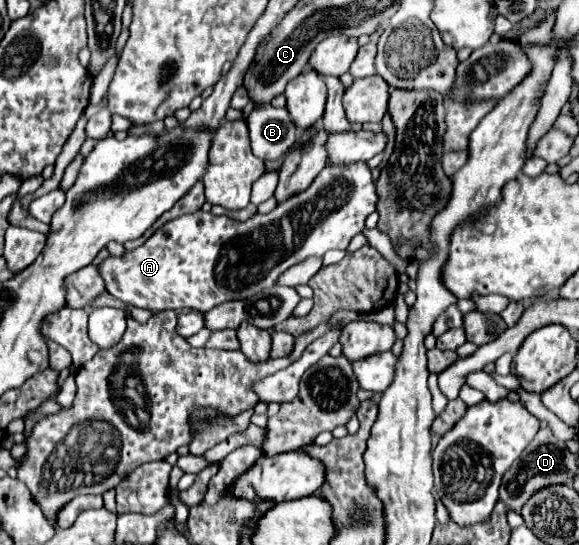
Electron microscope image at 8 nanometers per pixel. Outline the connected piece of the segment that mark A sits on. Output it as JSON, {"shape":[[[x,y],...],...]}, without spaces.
{"shape":[[[355,162],[347,166],[327,164],[305,192],[285,200],[269,214],[255,214],[247,222],[237,222],[227,216],[213,216],[203,210],[179,216],[163,224],[137,250],[125,252],[125,256],[121,258],[115,256],[105,258],[99,264],[99,272],[105,280],[107,290],[115,298],[131,306],[149,308],[153,312],[177,310],[177,308],[195,308],[199,312],[207,312],[217,304],[229,300],[245,300],[275,286],[279,274],[283,274],[289,266],[299,264],[309,256],[323,256],[327,250],[333,248],[345,250],[349,240],[363,230],[365,218],[377,210],[375,204],[377,204],[375,182],[365,162]]]}

